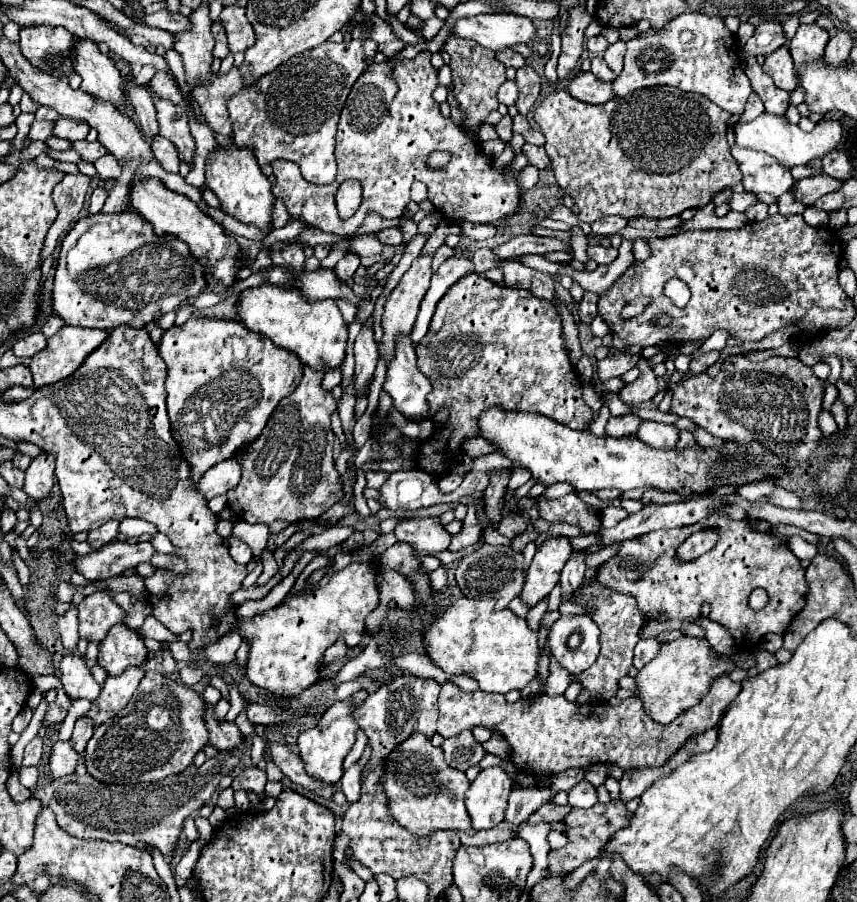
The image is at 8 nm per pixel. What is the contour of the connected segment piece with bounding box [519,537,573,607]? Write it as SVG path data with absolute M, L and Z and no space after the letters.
M567 537L547 539L535 553L533 563L527 571L527 579L521 591L521 601L527 607L535 607L545 599L553 587L559 583L559 571L571 557L571 543Z

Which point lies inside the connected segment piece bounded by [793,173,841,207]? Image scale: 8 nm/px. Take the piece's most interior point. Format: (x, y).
(808, 190)

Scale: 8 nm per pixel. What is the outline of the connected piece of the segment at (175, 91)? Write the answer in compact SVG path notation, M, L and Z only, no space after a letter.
M157 71L155 77L151 79L151 87L153 91L161 97L161 99L169 99L173 103L183 103L183 95L179 91L179 85L175 81L175 77L171 73L163 73L163 71Z

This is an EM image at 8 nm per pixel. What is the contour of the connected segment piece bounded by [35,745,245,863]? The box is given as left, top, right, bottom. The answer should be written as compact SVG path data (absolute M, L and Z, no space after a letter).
M245 745L241 749L235 749L231 755L217 753L197 769L191 765L187 771L155 783L107 785L99 783L87 773L71 773L39 787L35 791L35 797L55 813L59 827L63 827L63 831L67 831L71 837L117 841L125 845L147 843L157 847L163 853L165 861L171 863L177 839L181 835L183 819L201 809L211 799L211 795L219 787L219 781L229 775L241 761L243 751Z

